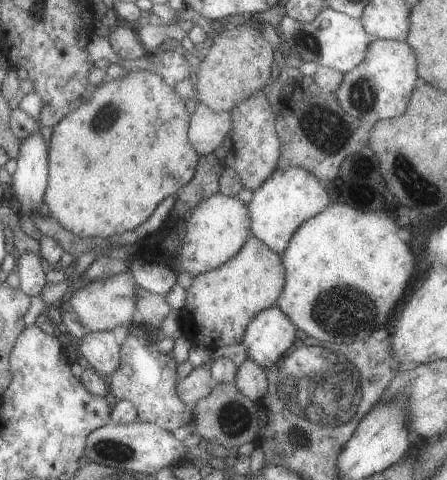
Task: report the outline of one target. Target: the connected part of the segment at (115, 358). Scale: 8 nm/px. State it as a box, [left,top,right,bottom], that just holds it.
[80,330,121,380]

